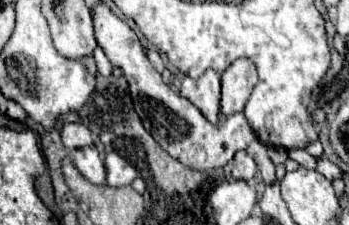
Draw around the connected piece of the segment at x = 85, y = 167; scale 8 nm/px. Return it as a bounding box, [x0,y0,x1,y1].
[72,146,106,186]

